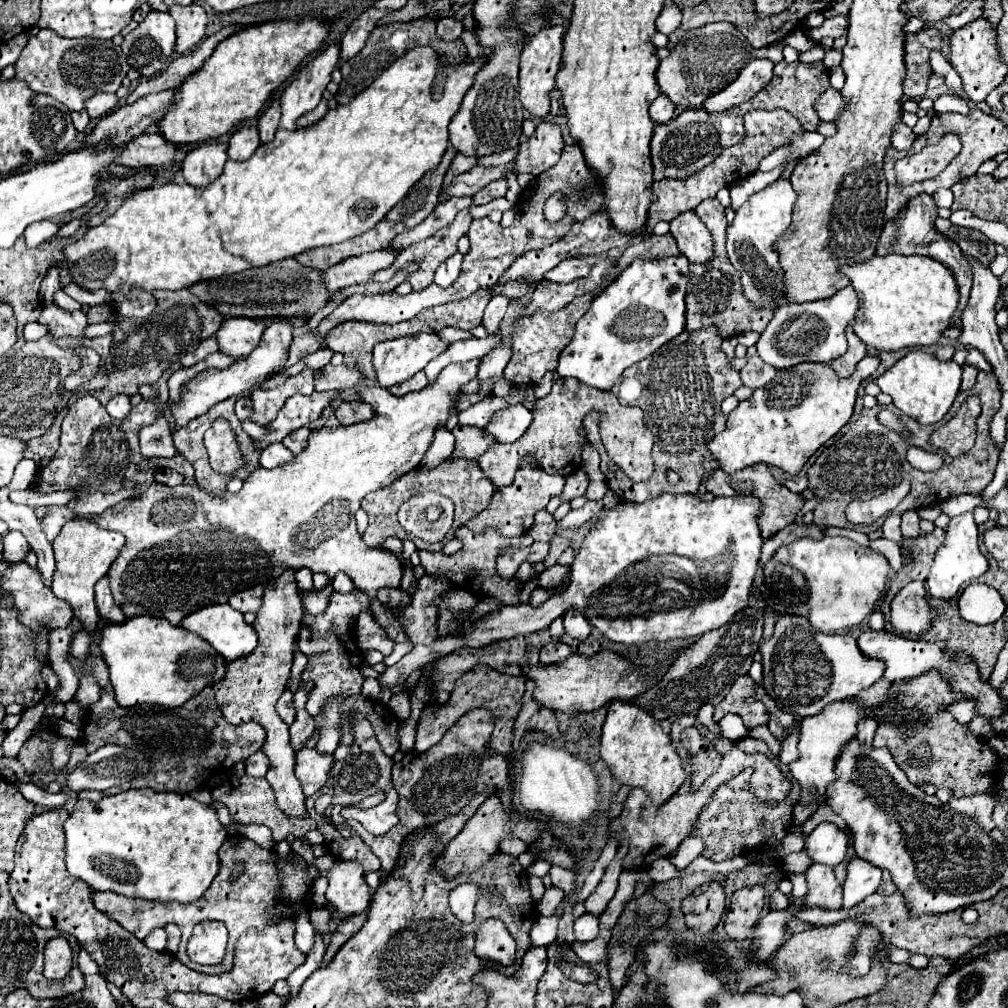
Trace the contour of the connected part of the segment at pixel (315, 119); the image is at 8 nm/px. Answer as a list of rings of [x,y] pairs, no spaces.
[[[323,99],[315,111],[303,115],[303,119],[297,121],[297,127],[311,127],[311,125],[319,123],[327,115],[327,111],[329,111],[329,103],[327,103],[327,99]]]

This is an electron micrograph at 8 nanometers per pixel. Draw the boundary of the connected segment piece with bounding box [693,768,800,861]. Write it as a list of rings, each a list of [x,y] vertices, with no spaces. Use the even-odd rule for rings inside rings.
[[[751,768],[744,769],[739,775],[731,779],[729,783],[721,785],[715,795],[711,797],[711,801],[703,807],[693,835],[703,837],[707,849],[705,849],[705,857],[711,861],[725,861],[746,852],[757,850],[766,844],[769,835],[777,835],[779,839],[789,831],[792,826],[793,807],[797,802],[800,785],[797,783],[790,773],[790,781],[792,784],[791,791],[785,800],[773,805],[762,805],[759,799],[751,793],[750,772]]]

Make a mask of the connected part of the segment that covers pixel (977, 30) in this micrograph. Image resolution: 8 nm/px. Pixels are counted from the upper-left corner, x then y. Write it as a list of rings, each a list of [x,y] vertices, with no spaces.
[[[979,17],[975,21],[971,21],[969,25],[953,31],[951,39],[949,39],[949,53],[951,53],[951,65],[955,67],[955,71],[959,73],[961,81],[963,81],[963,89],[967,99],[971,101],[981,101],[987,97],[987,93],[991,93],[991,89],[995,89],[1007,71],[1007,65],[1003,65],[999,47],[997,47],[997,27],[991,25],[985,17]]]

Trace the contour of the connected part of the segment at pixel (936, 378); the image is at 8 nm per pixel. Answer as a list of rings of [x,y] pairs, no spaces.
[[[911,351],[891,369],[875,379],[883,393],[893,397],[893,405],[923,425],[937,423],[949,411],[961,385],[961,367],[955,361],[939,361],[925,351]]]

